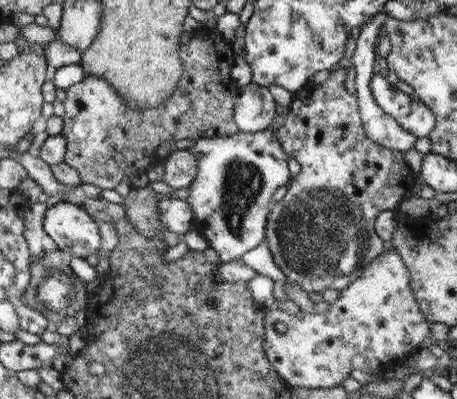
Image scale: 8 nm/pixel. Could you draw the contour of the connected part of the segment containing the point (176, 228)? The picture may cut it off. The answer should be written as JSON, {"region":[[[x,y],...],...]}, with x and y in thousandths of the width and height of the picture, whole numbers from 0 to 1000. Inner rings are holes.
{"region":[[[365,494],[350,501],[348,549],[361,574],[379,584],[409,584],[422,569],[422,554],[429,549],[429,534],[409,501]]]}

